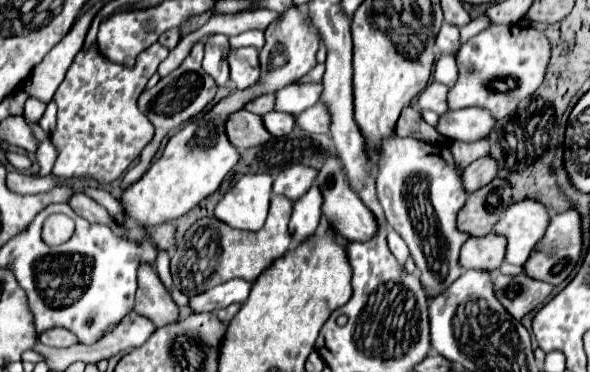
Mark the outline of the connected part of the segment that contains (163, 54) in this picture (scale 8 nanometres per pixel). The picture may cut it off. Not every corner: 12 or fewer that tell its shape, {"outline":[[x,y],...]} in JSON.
{"outline":[[91,44],[57,88],[59,178],[113,182],[153,138],[137,108],[167,58]]}

